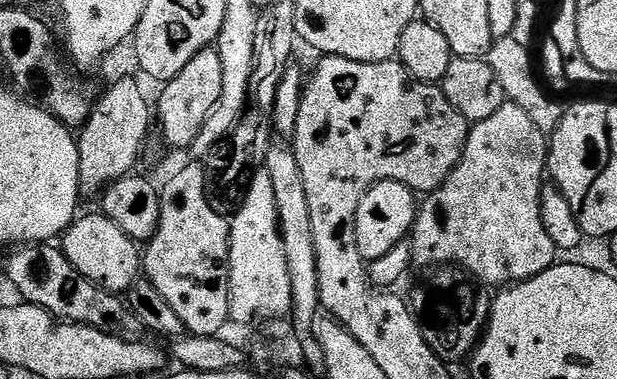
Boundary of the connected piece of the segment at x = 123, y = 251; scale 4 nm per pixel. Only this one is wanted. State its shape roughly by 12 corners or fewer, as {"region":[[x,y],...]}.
{"region":[[101,213],[76,218],[63,256],[101,289],[125,293],[141,247]]}

